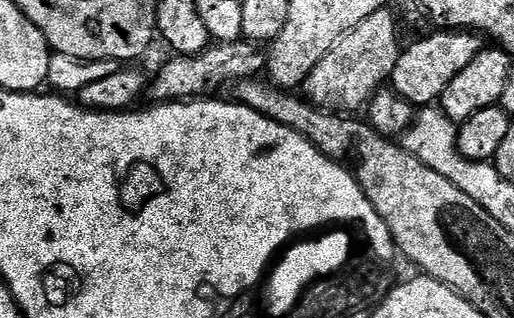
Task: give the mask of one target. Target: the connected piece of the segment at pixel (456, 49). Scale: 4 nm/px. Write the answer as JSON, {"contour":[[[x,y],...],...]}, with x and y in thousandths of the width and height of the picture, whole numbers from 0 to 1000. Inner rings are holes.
{"contour":[[[848,94],[842,104],[842,113],[825,113],[780,160],[759,242],[763,286],[788,302],[805,333],[833,333],[854,318],[868,270],[883,258],[883,233],[907,220],[907,208],[914,208],[938,160],[932,110],[885,94]]]}

